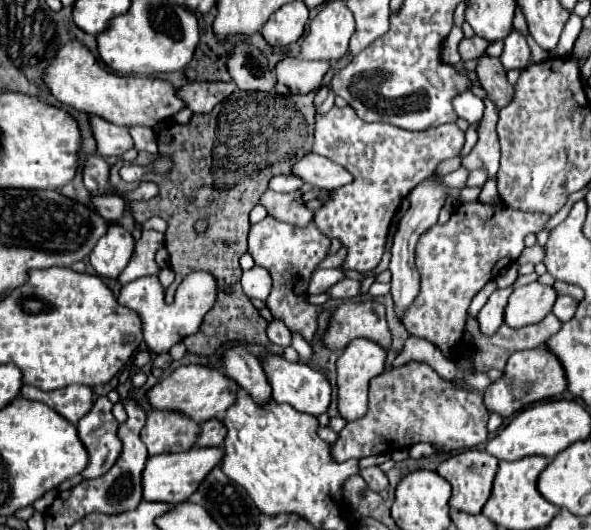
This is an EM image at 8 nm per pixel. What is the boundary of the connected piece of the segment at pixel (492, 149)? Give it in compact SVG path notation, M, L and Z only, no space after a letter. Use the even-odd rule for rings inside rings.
M484 100L486 112L482 122L476 126L478 142L472 148L472 152L462 160L462 166L466 170L474 168L486 168L488 178L498 172L498 160L500 160L500 142L496 140L496 124L498 124L498 108L492 104L492 100Z

